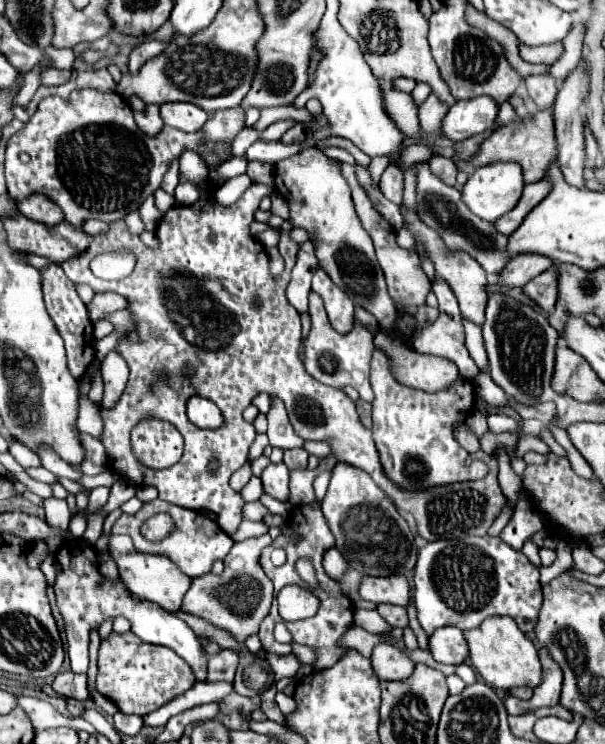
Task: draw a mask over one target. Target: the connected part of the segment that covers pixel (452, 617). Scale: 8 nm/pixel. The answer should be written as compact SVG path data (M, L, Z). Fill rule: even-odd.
M468 538L468 540L438 540L428 542L418 550L418 562L414 568L414 606L418 610L418 622L430 636L436 628L458 626L460 630L470 630L482 624L488 616L510 616L522 632L532 632L542 608L542 586L538 580L538 568L530 560L510 548L500 538Z

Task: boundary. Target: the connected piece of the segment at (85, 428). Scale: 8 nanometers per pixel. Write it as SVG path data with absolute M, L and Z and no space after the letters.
M78 380L78 418L76 420L77 428L81 432L86 432L97 439L101 439L103 431L103 421L100 415L100 410L90 401L88 396L84 396L80 388L82 380Z

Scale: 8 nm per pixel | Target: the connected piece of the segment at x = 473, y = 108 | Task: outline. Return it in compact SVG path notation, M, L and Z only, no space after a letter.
M490 96L460 100L448 110L442 132L452 142L466 140L474 134L490 130L494 126L498 110L500 110L498 102Z

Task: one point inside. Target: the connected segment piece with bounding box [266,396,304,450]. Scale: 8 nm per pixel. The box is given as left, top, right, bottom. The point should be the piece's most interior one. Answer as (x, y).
(281, 434)

